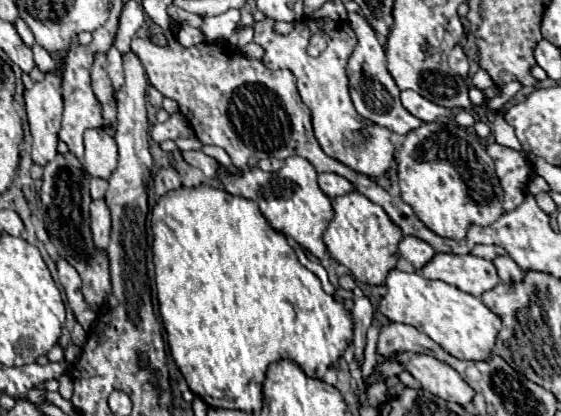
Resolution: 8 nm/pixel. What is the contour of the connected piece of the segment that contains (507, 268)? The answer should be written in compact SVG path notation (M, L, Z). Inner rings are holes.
M496 256L492 264L496 266L496 272L502 282L518 282L524 276L524 272L514 264L514 260L510 260L510 256Z

